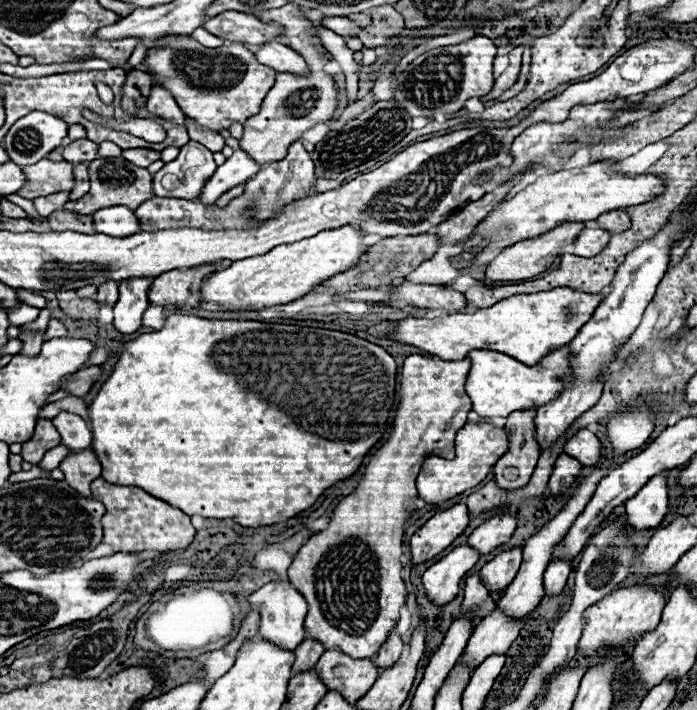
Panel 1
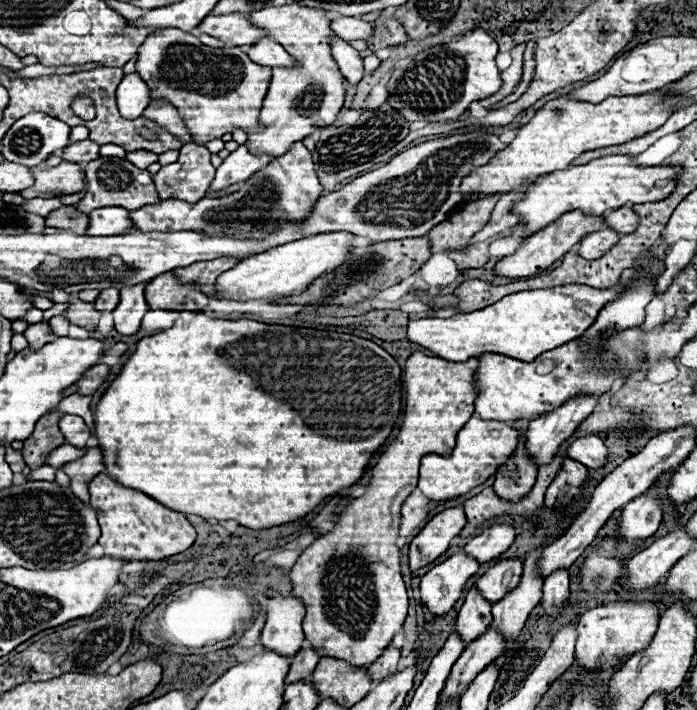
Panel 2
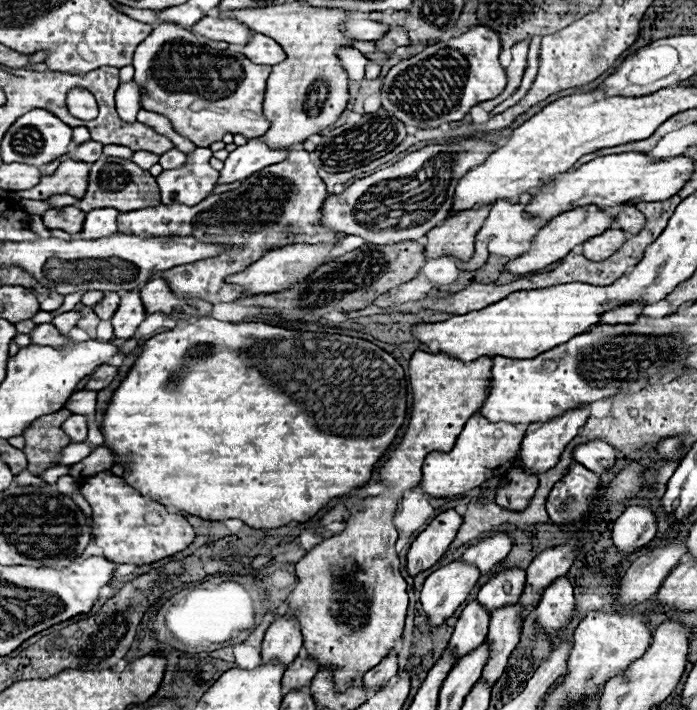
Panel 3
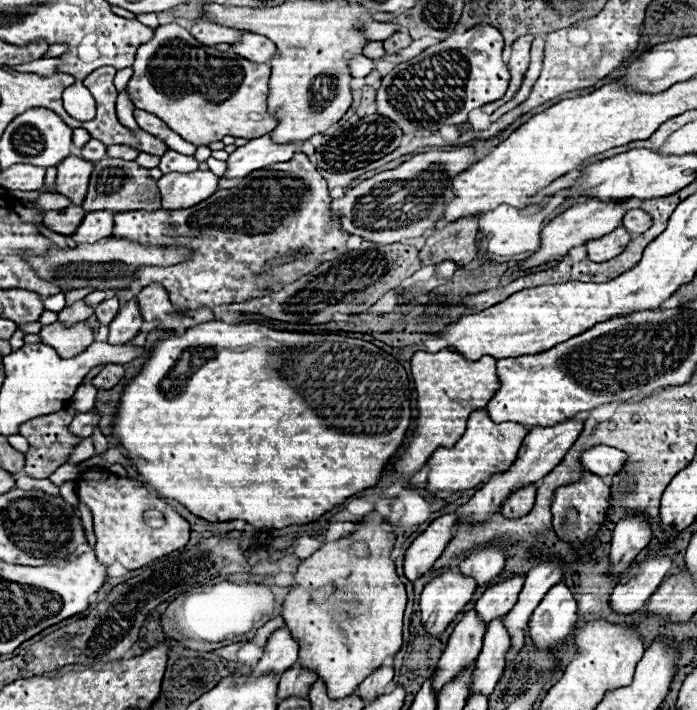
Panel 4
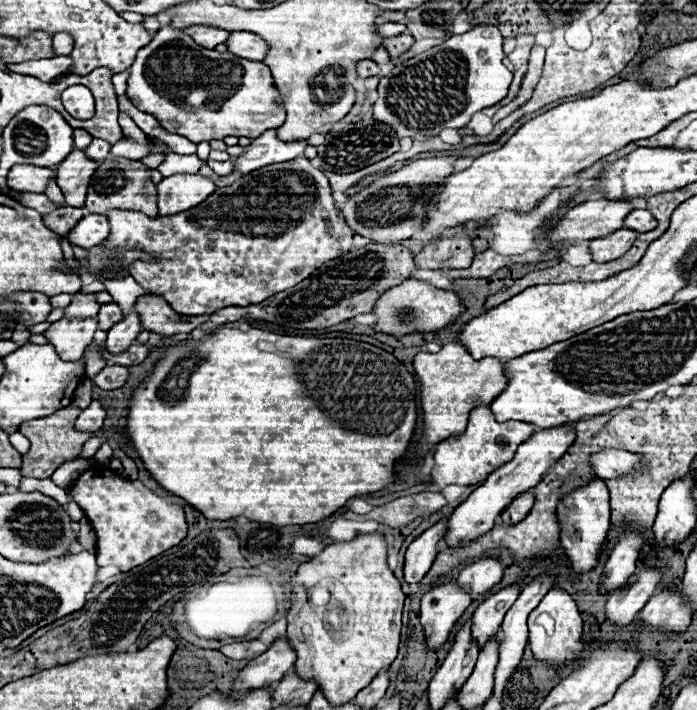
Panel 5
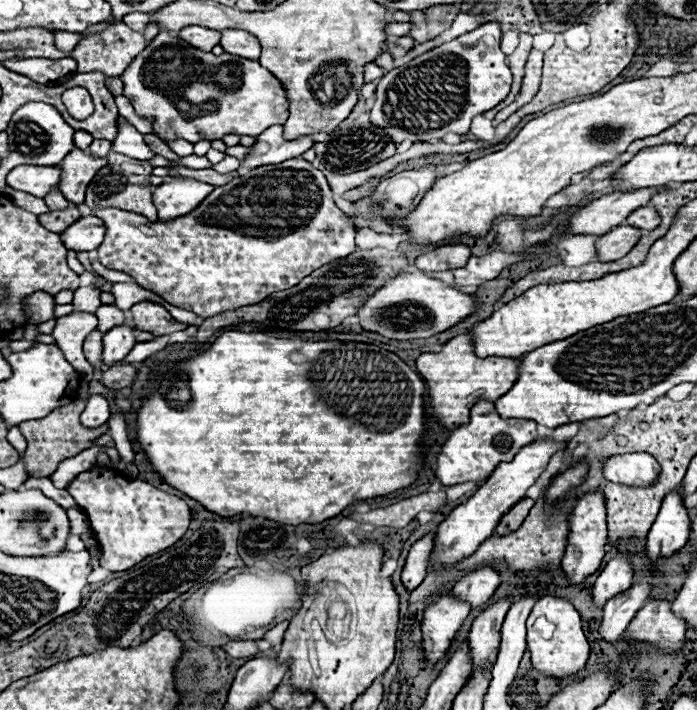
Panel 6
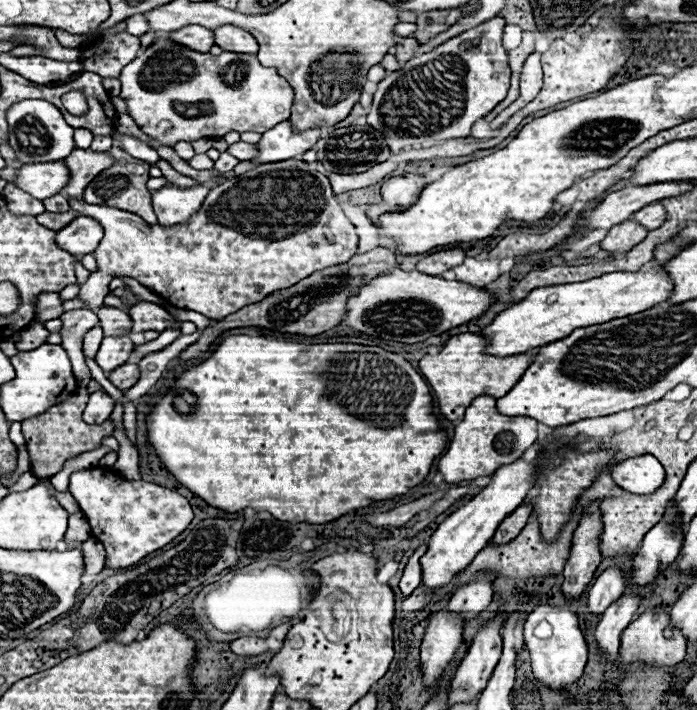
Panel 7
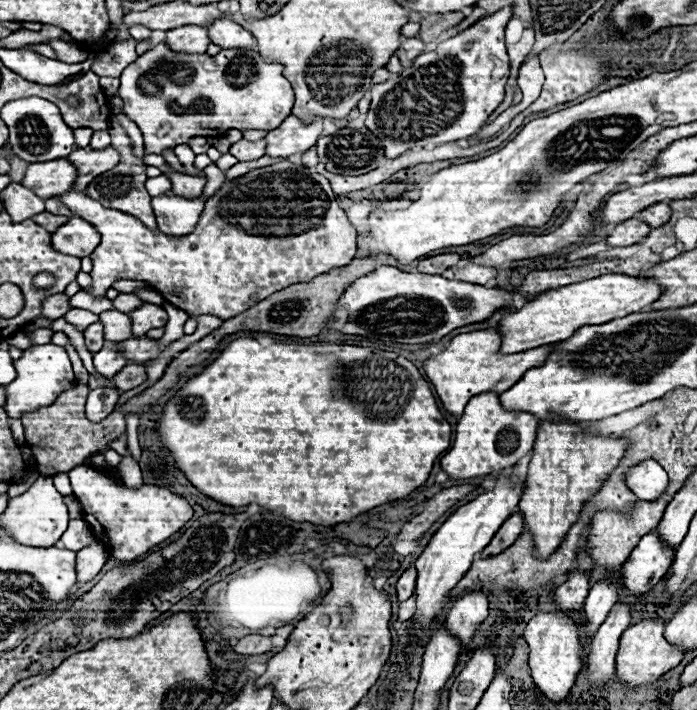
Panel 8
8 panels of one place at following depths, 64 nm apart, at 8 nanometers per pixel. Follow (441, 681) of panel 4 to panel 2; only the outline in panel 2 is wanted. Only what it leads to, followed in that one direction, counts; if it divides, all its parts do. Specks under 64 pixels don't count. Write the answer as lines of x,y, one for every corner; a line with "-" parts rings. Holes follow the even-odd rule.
470,586
466,592
464,606
460,608
456,618
456,630
460,632
462,640
470,644
472,640
476,640
476,636
480,636
480,632
484,632
484,626
488,626
490,622
492,622
492,602
480,596
480,590
476,586

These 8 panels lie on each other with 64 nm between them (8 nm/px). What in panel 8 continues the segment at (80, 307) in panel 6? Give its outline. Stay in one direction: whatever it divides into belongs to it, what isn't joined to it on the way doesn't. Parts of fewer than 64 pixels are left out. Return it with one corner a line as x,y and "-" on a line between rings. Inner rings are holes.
288,160
256,168
240,178
224,182
224,186
206,200
194,230
180,238
170,238
158,228
146,228
136,216
106,208
84,196
84,192
66,192
58,198
62,198
76,216
92,220
96,230
102,234
102,242
90,254
94,264
90,272
92,286
86,288
86,292
96,298
104,298
112,282
128,278
146,282
154,290
162,292
170,304
188,314
210,314
226,320
228,316
236,316
236,312
244,312
244,308
268,298
272,292
284,290
296,282
312,280
312,276
318,276
320,272
348,264
356,254
356,230
338,206
330,182
314,168
292,164

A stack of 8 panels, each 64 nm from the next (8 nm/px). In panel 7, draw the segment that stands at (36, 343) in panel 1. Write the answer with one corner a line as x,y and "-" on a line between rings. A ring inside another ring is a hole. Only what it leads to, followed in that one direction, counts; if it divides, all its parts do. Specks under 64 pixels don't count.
70,310
64,312
60,320
62,320
62,328
60,328
62,348
68,352
74,376
80,380
82,386
86,386
92,376
90,376
90,368
86,366
86,358
82,354
82,338
90,328
98,326
98,316
90,310

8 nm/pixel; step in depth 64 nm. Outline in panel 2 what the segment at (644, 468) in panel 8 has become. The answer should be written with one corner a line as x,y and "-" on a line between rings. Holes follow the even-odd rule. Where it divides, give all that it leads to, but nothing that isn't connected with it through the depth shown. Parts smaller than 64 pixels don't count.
588,434
588,436
576,438
568,446
568,456
572,456
574,460
580,460
586,468
598,470
598,468
604,466
606,458
608,458
608,450
606,450
606,446
604,446
600,436

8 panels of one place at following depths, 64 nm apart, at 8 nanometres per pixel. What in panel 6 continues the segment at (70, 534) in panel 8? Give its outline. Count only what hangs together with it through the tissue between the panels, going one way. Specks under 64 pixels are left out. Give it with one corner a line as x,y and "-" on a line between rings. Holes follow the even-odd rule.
72,506
68,510
68,518
70,518
70,532
72,534
82,534
82,532
88,532
88,520
84,516
84,512
78,508
78,506

